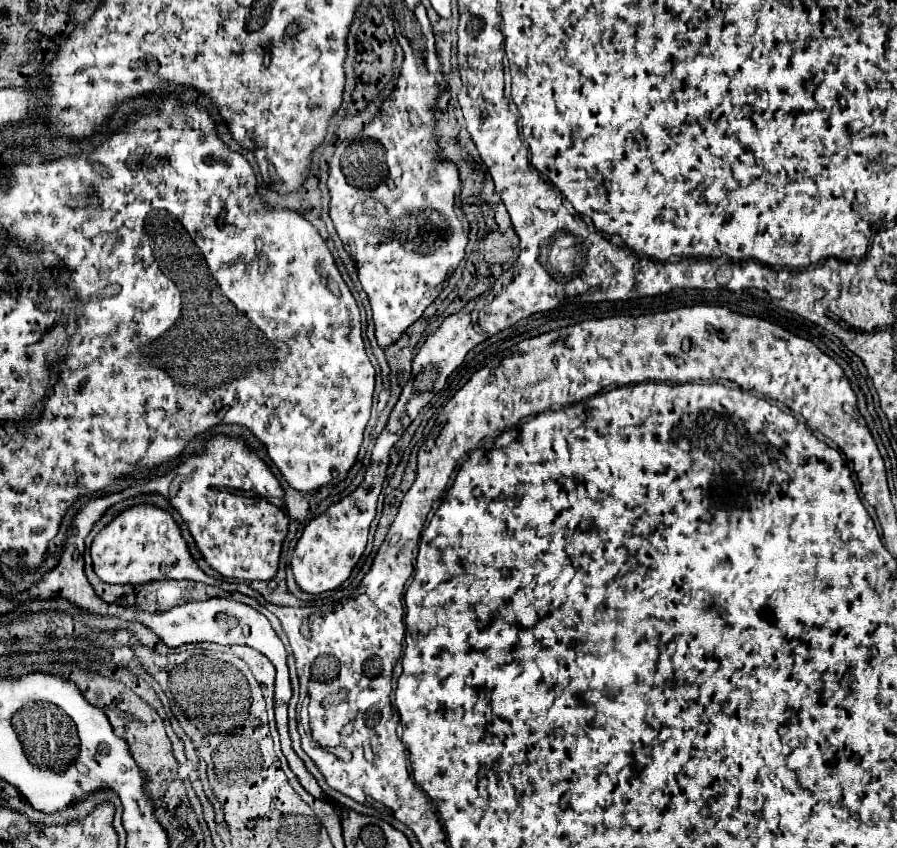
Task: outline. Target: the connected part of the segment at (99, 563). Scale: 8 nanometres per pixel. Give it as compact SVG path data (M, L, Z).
M136 504L122 510L112 522L108 522L92 542L90 548L94 572L108 584L144 584L150 580L174 578L174 580L200 580L214 584L214 578L206 576L194 562L188 544L180 534L180 526L170 512L154 504Z

